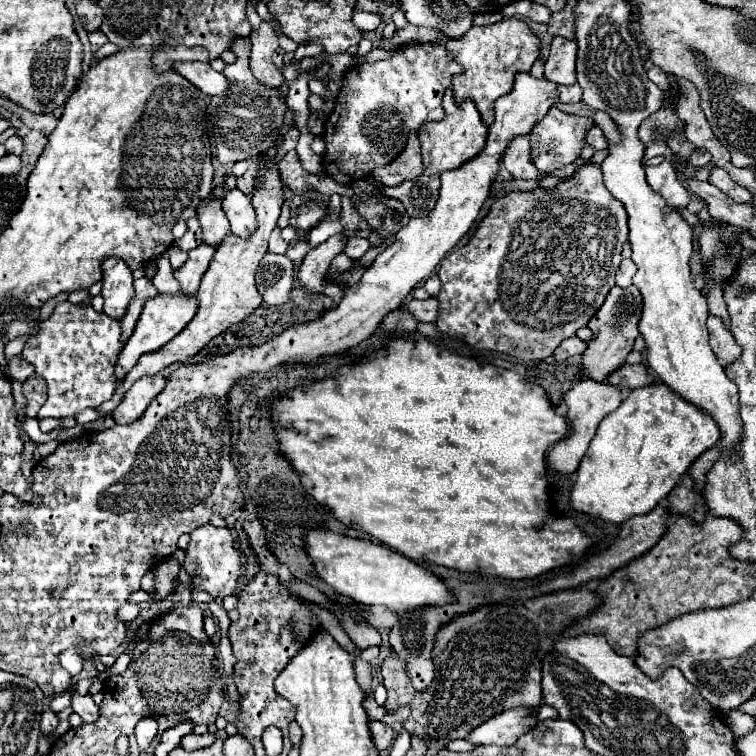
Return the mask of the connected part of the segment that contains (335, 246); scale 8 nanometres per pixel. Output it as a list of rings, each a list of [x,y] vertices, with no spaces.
[[[344,234],[331,236],[327,242],[315,246],[309,250],[309,254],[303,258],[301,268],[297,272],[297,280],[299,284],[307,290],[307,292],[322,292],[327,294],[333,300],[332,308],[338,306],[344,292],[337,286],[325,284],[325,276],[327,276],[327,268],[333,260],[333,256],[337,256],[339,252],[343,252],[348,237]]]

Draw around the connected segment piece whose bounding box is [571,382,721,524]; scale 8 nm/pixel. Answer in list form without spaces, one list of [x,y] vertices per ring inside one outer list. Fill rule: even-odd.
[[[653,382],[649,386],[631,390],[621,406],[601,420],[597,434],[591,440],[583,462],[579,464],[577,480],[571,490],[573,510],[599,516],[601,520],[615,524],[621,524],[631,516],[651,512],[677,486],[679,478],[689,470],[693,460],[719,440],[719,434],[721,432],[715,420],[707,412],[703,412],[695,404],[685,402],[685,398],[671,392],[667,384]]]

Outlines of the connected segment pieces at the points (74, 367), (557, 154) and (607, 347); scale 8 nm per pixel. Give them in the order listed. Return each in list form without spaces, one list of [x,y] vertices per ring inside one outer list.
[[[69,300],[59,302],[53,310],[53,314],[47,320],[13,320],[5,324],[5,340],[15,340],[25,336],[25,348],[21,352],[21,358],[29,362],[35,372],[47,382],[49,394],[47,402],[37,414],[37,420],[43,418],[67,418],[77,412],[83,412],[87,408],[99,408],[105,400],[113,396],[115,380],[113,380],[113,362],[117,358],[117,352],[121,350],[121,322],[105,316],[103,312],[95,312],[93,306],[85,304],[71,304]]]
[[[551,108],[545,118],[541,122],[537,122],[533,126],[533,132],[529,134],[529,142],[531,142],[531,160],[535,164],[535,168],[539,172],[553,172],[559,170],[571,162],[575,162],[575,158],[579,156],[583,144],[585,144],[585,136],[589,132],[589,128],[593,126],[591,118],[583,118],[583,116],[573,116],[567,112],[561,112],[559,108]]]
[[[613,286],[603,302],[603,306],[597,310],[597,314],[589,320],[589,328],[593,330],[593,338],[587,342],[587,350],[583,352],[583,376],[593,380],[605,380],[613,370],[617,370],[627,354],[633,350],[633,342],[639,336],[637,322],[641,318],[641,294],[637,290],[625,290],[619,286]]]

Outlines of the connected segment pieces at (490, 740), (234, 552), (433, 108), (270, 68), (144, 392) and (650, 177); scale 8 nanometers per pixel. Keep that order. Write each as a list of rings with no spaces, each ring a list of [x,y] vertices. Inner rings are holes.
[[[525,708],[509,710],[503,714],[497,714],[495,718],[487,720],[485,724],[477,726],[469,734],[469,740],[479,746],[485,746],[485,744],[511,746],[517,742],[519,736],[527,734],[535,724],[537,724],[535,710],[525,710]]]
[[[205,524],[191,532],[191,542],[185,556],[185,570],[187,574],[197,582],[197,586],[205,592],[209,592],[213,598],[225,598],[229,594],[235,594],[237,580],[243,574],[243,560],[241,552],[235,548],[235,540],[231,536],[229,528],[215,528],[211,524]]]
[[[411,42],[393,58],[347,70],[337,104],[325,120],[325,172],[339,184],[351,184],[371,176],[375,166],[391,162],[403,150],[409,132],[415,132],[423,122],[443,118],[443,90],[451,88],[451,76],[459,72],[463,72],[461,66],[445,48],[435,48],[429,42]]]
[[[263,22],[259,26],[259,30],[251,32],[249,38],[251,38],[251,60],[249,60],[249,66],[251,66],[253,76],[261,84],[265,84],[267,88],[275,88],[275,86],[283,84],[285,80],[283,80],[281,72],[277,70],[277,66],[271,60],[275,48],[279,48],[277,36],[273,32],[273,24],[271,22]]]
[[[161,374],[139,378],[131,386],[131,390],[125,394],[125,398],[117,406],[117,410],[111,414],[115,418],[115,422],[117,424],[131,424],[137,418],[141,418],[145,414],[147,406],[161,394],[165,384],[167,384],[167,378]]]
[[[665,158],[657,166],[647,166],[647,184],[665,200],[669,210],[681,212],[689,204],[689,192],[683,188],[683,184],[677,178],[675,168],[671,166],[671,160]]]

